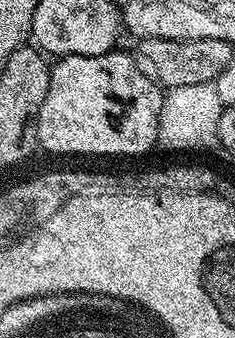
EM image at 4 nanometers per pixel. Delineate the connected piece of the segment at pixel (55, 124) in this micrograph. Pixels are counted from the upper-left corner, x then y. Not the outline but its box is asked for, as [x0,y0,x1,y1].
[37,49,163,155]

